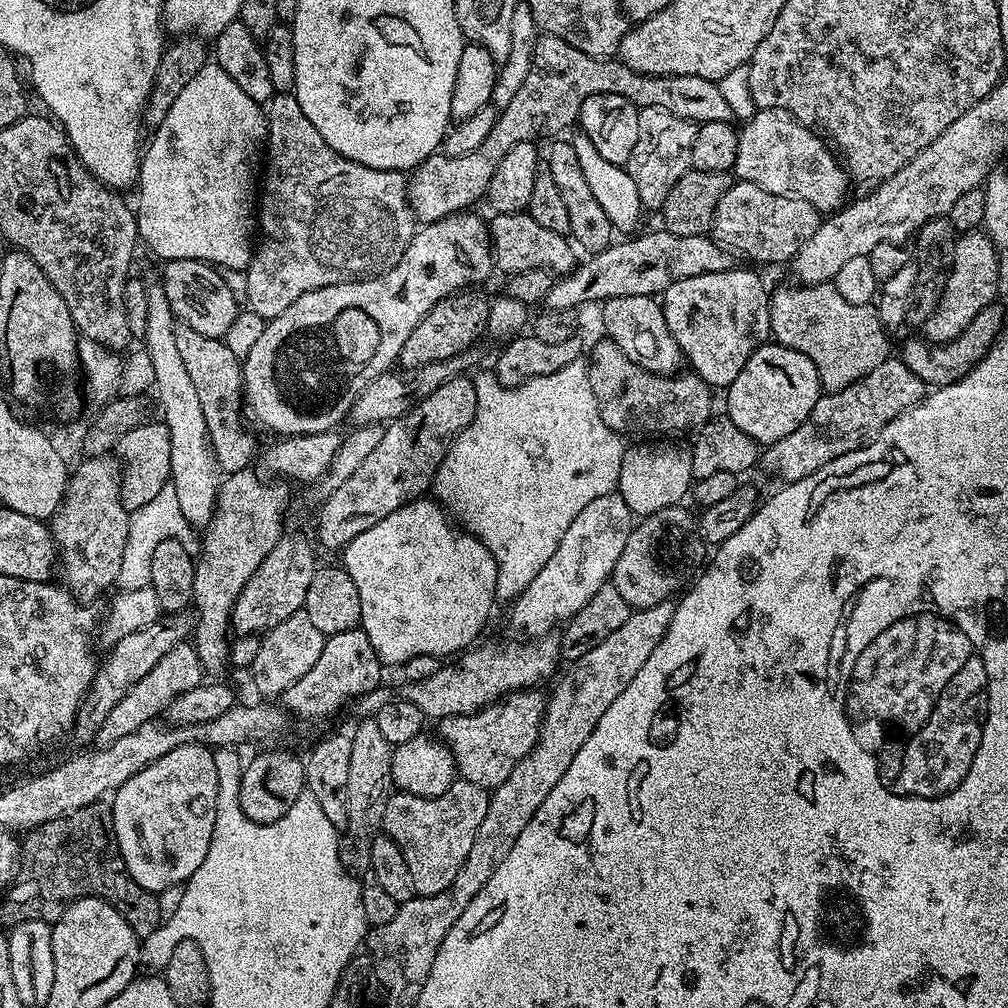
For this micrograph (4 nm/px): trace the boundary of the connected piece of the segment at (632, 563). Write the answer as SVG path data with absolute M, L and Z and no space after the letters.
M675 504L643 517L633 527L630 538L626 538L626 547L614 566L610 582L618 594L626 598L629 609L649 608L664 600L672 600L697 575L706 560L704 551L706 545L700 536L697 517L691 516L684 506Z

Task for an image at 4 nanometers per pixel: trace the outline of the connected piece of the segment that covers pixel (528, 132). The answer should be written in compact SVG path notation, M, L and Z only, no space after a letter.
M542 34L536 39L534 58L530 62L530 74L518 89L518 94L510 101L510 106L499 109L494 130L486 137L486 142L470 154L427 156L418 167L411 169L407 177L408 205L421 225L433 224L442 218L471 209L485 199L490 178L498 170L498 162L510 154L518 142L539 141L539 136L556 138L563 128L577 123L582 102L590 94L622 94L626 102L634 102L638 109L662 106L678 118L691 120L699 126L706 122L729 122L732 111L726 98L722 98L719 83L697 76L647 76L630 70L618 58L601 58L582 54L570 42Z

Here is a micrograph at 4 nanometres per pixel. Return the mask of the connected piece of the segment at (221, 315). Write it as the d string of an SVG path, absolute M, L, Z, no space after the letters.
M169 260L163 267L162 283L177 321L189 324L198 330L198 334L206 334L215 340L224 338L235 321L238 307L231 286L220 277L223 275L213 265L200 260Z

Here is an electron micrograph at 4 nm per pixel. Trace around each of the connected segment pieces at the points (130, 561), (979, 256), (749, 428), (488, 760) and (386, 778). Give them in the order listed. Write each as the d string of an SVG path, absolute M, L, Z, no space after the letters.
M171 486L164 488L146 506L128 517L128 533L126 546L122 549L122 563L118 565L116 584L119 591L142 590L151 585L150 561L154 559L154 550L160 543L167 540L181 540L186 550L195 553L198 548L198 536L195 536L193 525L182 514L182 506L178 504L178 494Z
M987 231L961 232L951 247L954 258L952 271L946 278L946 290L942 290L942 298L938 298L934 314L926 318L922 329L923 339L929 344L945 344L958 338L958 334L962 334L962 330L966 330L966 326L986 310L986 306L997 303L1000 292L998 254Z
M764 342L752 351L746 366L742 366L742 374L726 389L726 415L742 434L750 434L757 444L767 446L786 438L786 434L794 434L806 422L821 395L818 370L814 370L814 362L806 354L775 342Z
M540 690L512 692L503 700L479 708L477 712L447 716L439 720L439 739L452 749L459 779L468 780L485 790L506 782L506 778L510 778L510 770L514 770L514 766L526 758L540 737L545 703L545 693L540 693Z
M374 718L359 721L356 732L351 733L350 746L350 778L346 782L346 826L342 829L342 859L349 869L367 869L370 865L370 846L374 846L374 838L381 835L386 814L386 802L394 791L390 762L394 745L386 742L386 737L378 730L378 722Z

